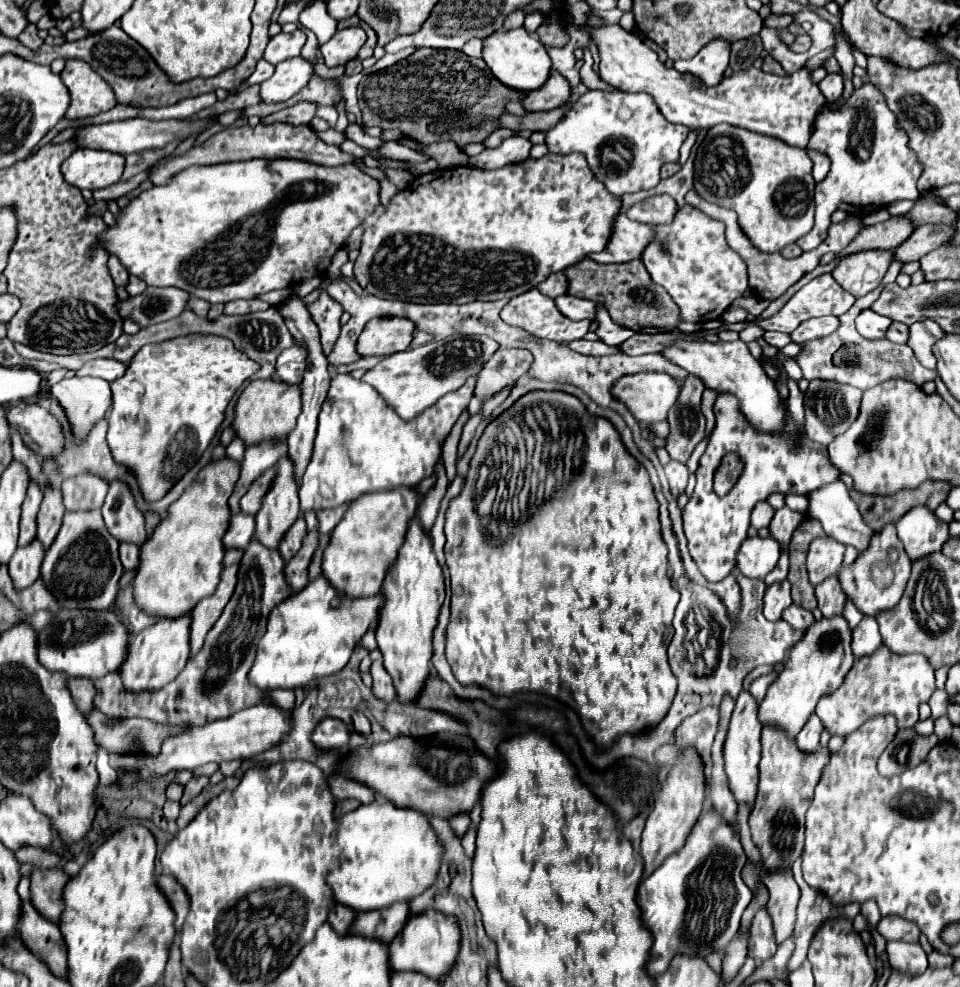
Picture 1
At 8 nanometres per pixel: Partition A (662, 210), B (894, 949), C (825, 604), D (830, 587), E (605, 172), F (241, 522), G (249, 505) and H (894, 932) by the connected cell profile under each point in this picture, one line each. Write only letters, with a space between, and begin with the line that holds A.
A
B
C D
E
F
G
H

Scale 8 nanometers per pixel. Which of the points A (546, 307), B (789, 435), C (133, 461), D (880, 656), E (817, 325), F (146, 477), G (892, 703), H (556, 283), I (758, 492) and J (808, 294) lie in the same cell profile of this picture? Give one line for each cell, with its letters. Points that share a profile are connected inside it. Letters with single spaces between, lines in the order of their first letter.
A
B I
C F
D G
E
H
J

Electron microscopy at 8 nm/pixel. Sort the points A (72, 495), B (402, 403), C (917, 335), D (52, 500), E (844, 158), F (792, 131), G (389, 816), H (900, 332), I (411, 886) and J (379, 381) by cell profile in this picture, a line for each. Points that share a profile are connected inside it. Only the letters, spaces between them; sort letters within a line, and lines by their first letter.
A
B J
C
D
E
F
G I
H

